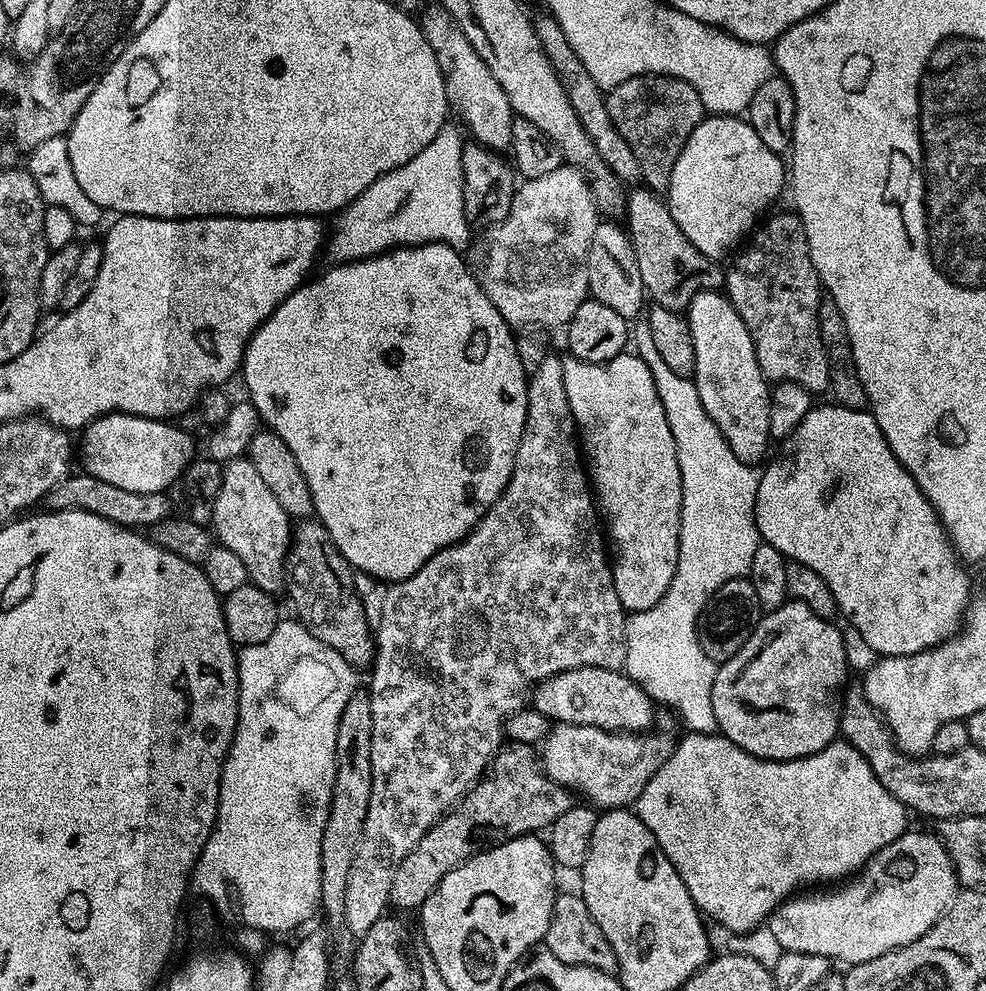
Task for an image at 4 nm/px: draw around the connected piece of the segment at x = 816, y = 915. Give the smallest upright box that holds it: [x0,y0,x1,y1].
[766,831,958,966]

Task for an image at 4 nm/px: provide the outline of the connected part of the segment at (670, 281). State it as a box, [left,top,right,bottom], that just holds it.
[626,186,726,313]

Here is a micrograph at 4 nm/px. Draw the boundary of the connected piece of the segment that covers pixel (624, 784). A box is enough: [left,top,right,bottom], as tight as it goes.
[542,723,673,809]

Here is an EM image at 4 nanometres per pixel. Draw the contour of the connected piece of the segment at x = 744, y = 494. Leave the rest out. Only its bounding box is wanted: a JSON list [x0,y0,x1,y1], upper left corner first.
[623,322,762,732]

